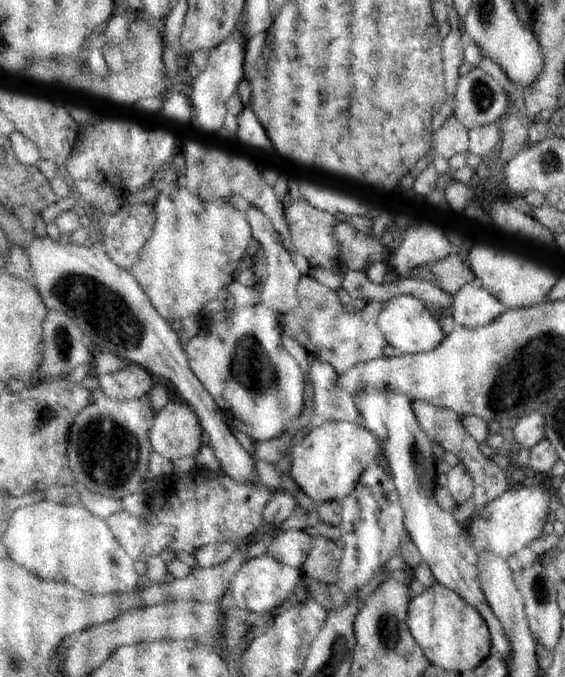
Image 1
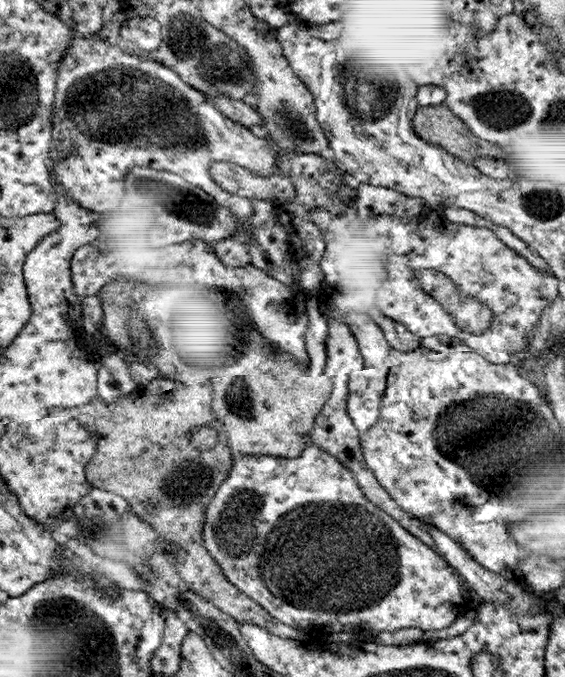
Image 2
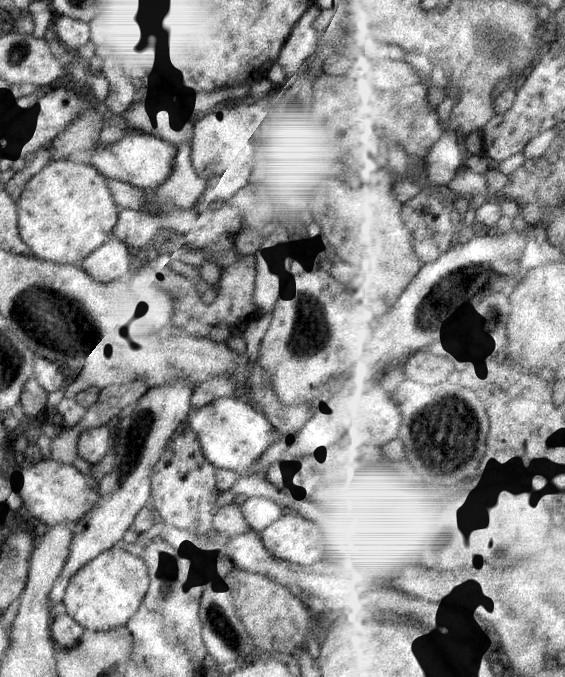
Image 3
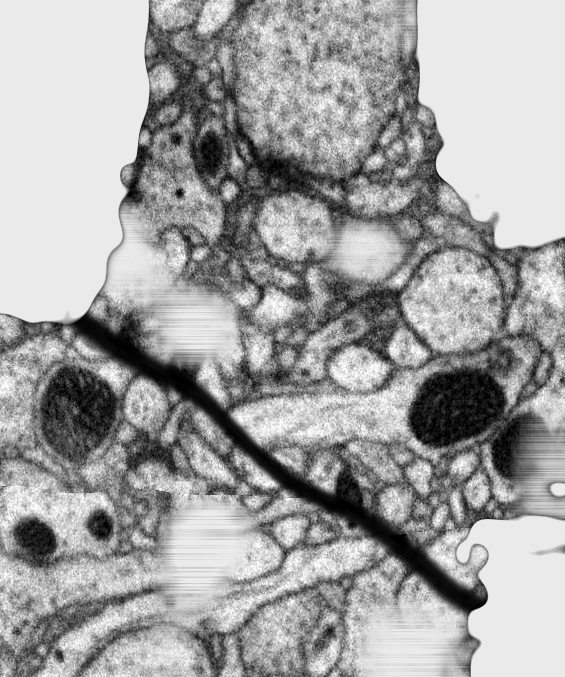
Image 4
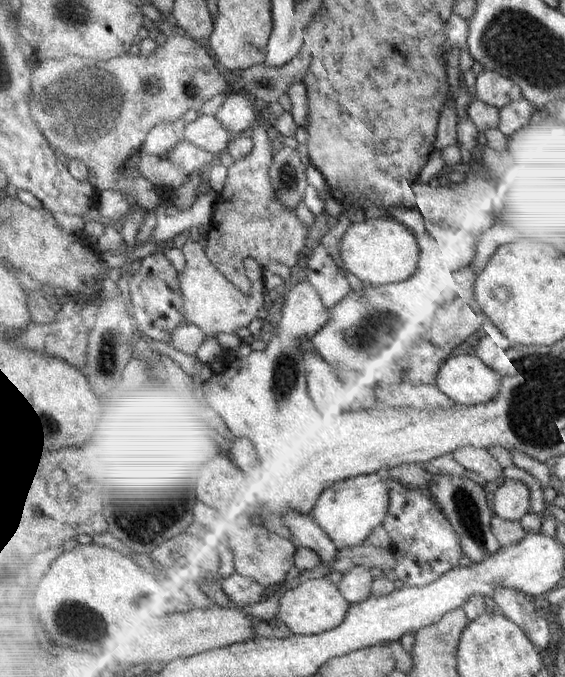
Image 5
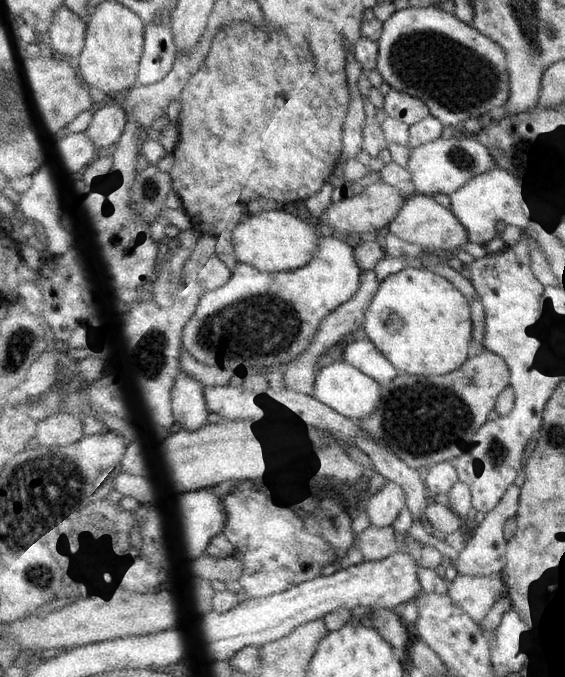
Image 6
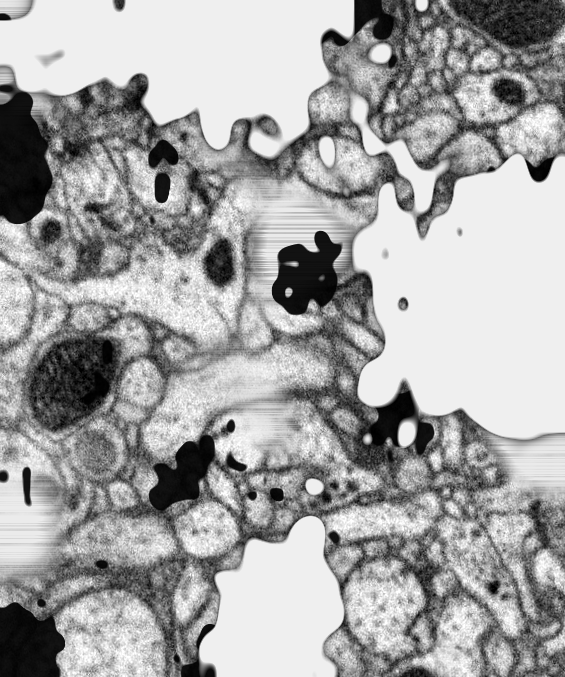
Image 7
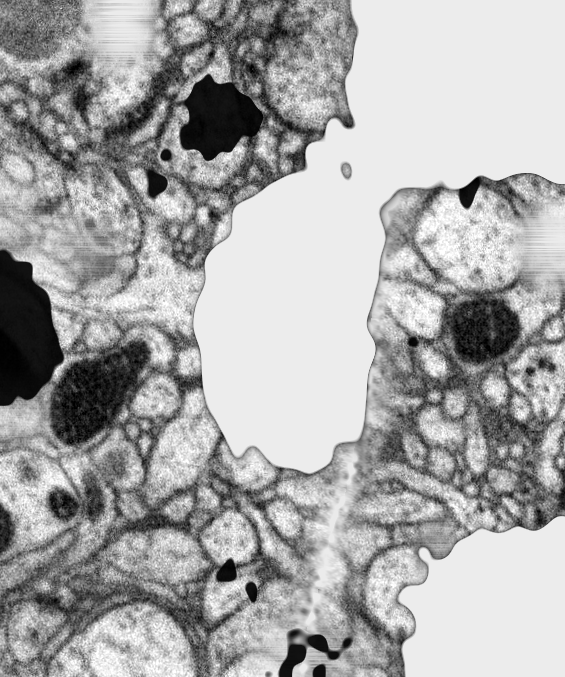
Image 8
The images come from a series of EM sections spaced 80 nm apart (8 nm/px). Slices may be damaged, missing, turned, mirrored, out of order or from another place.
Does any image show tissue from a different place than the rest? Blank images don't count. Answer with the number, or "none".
2

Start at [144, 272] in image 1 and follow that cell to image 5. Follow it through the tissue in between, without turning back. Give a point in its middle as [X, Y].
[212, 302]

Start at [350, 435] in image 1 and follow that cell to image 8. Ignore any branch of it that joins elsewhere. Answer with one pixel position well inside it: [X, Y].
[250, 459]

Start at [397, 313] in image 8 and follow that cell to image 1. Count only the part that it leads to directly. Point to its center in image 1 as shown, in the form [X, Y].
[405, 322]

